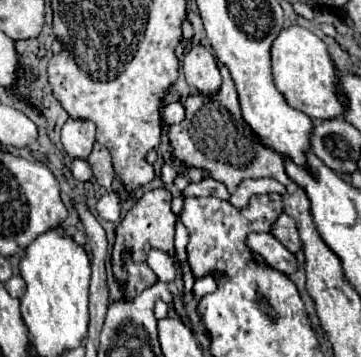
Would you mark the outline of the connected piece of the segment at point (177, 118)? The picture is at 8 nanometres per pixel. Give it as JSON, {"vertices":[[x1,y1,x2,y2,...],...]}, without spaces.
{"vertices":[[170,102,168,106,164,106,162,110,162,118,168,122,168,124,178,124,184,120,184,106,180,102]]}

